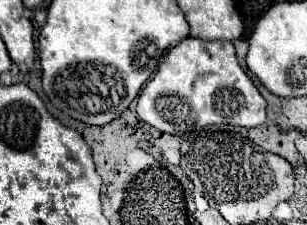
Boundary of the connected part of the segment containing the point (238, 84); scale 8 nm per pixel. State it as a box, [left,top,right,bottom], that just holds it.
[137,37,267,135]

